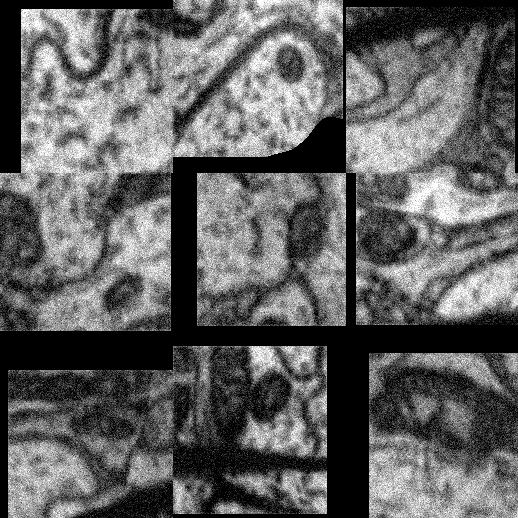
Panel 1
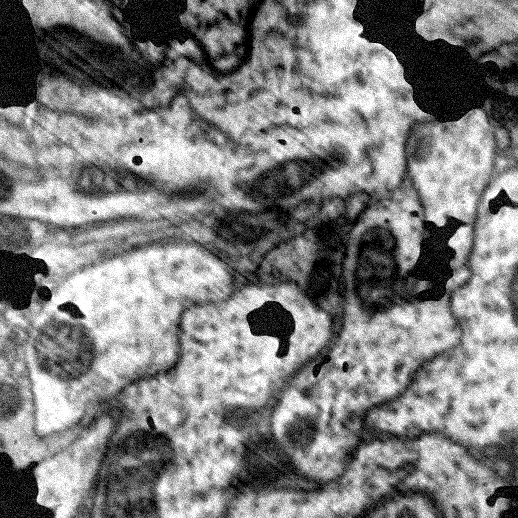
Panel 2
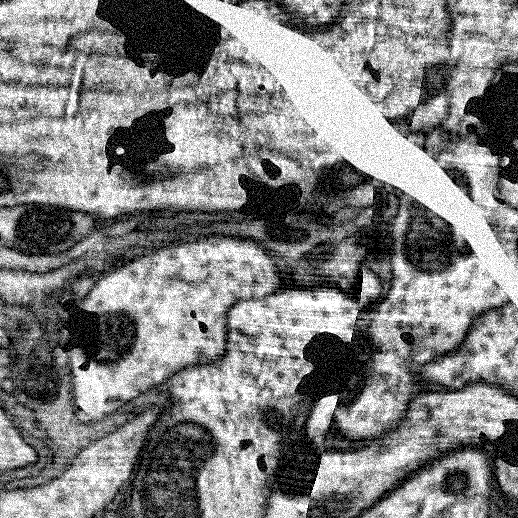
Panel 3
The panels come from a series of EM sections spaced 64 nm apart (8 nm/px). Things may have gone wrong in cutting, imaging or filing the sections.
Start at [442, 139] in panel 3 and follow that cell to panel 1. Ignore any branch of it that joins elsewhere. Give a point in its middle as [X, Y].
[245, 301]

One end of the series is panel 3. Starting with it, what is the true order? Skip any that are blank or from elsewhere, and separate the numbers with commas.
3, 2, 1

